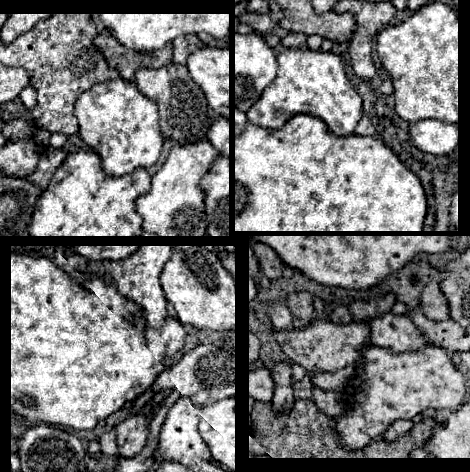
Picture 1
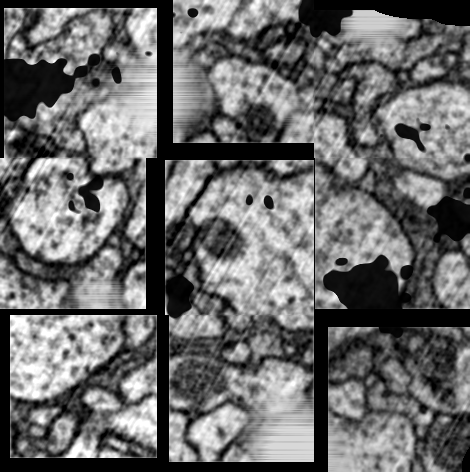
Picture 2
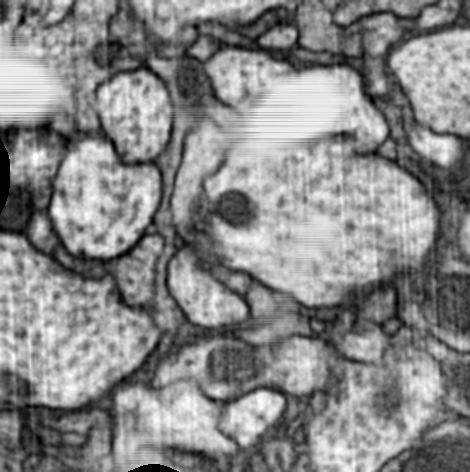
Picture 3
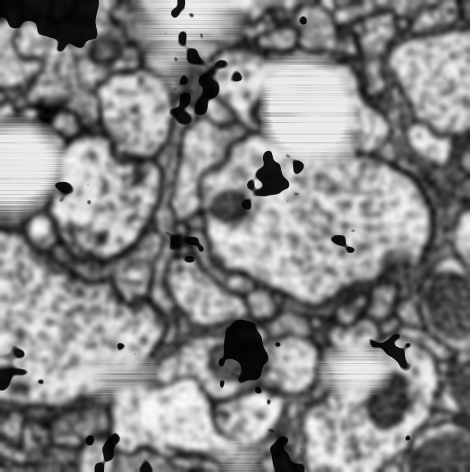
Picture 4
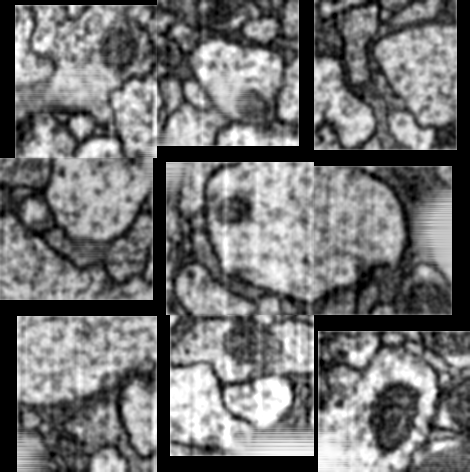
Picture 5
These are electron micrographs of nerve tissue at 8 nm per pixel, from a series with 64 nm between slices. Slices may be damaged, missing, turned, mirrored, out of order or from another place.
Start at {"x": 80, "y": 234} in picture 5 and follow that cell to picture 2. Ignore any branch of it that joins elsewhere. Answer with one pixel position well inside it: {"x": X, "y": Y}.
{"x": 64, "y": 215}

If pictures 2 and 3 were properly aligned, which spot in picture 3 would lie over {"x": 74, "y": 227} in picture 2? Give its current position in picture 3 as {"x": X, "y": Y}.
{"x": 113, "y": 220}

